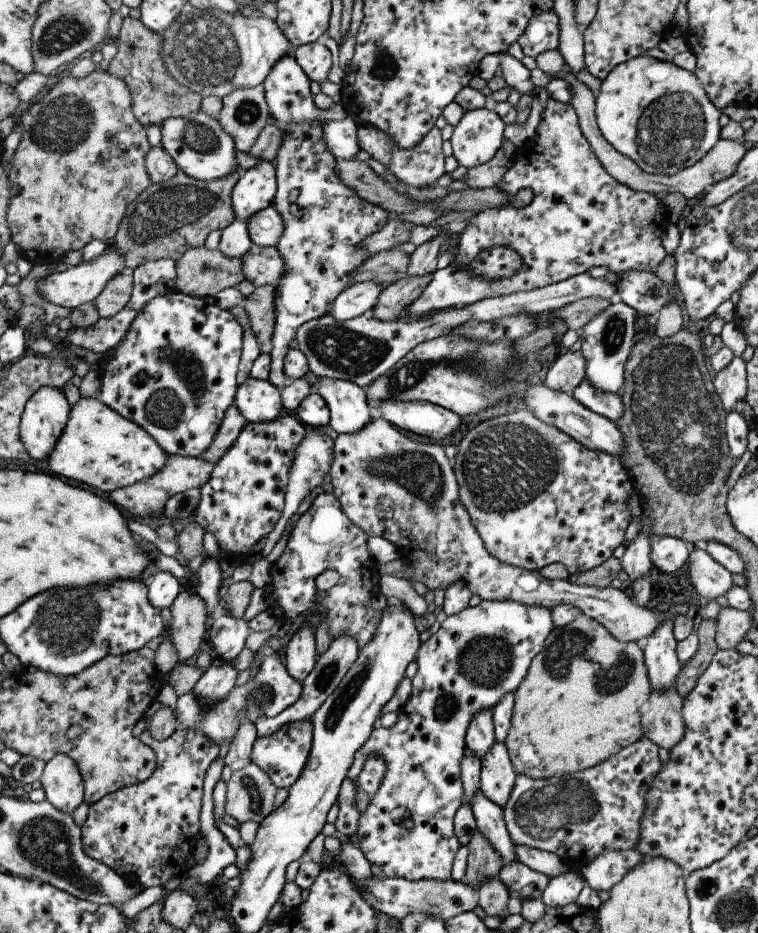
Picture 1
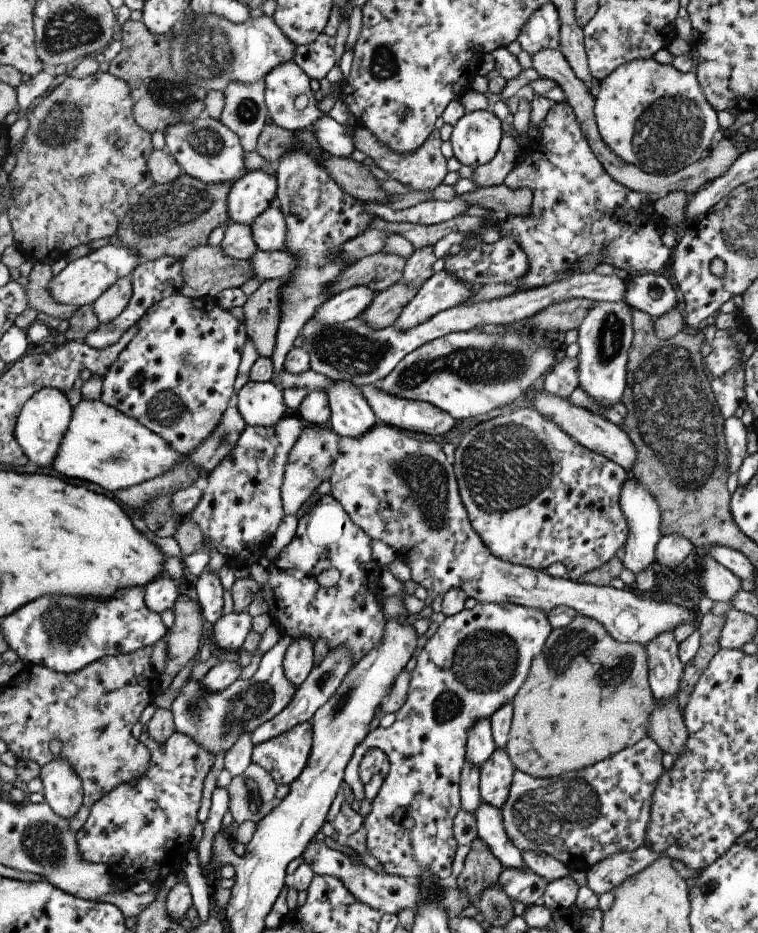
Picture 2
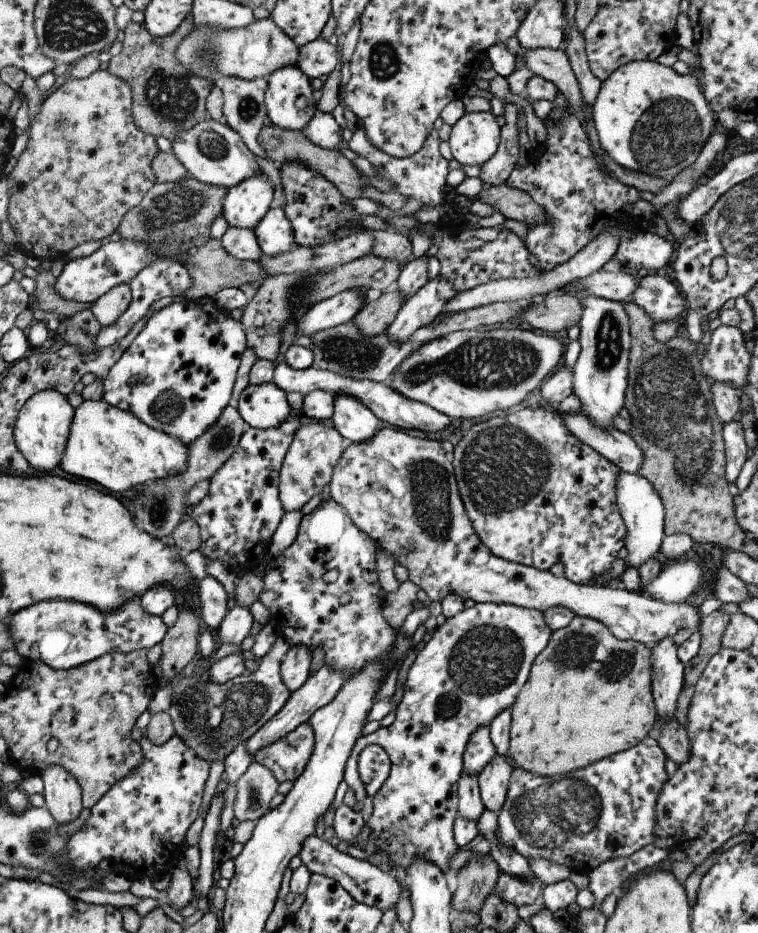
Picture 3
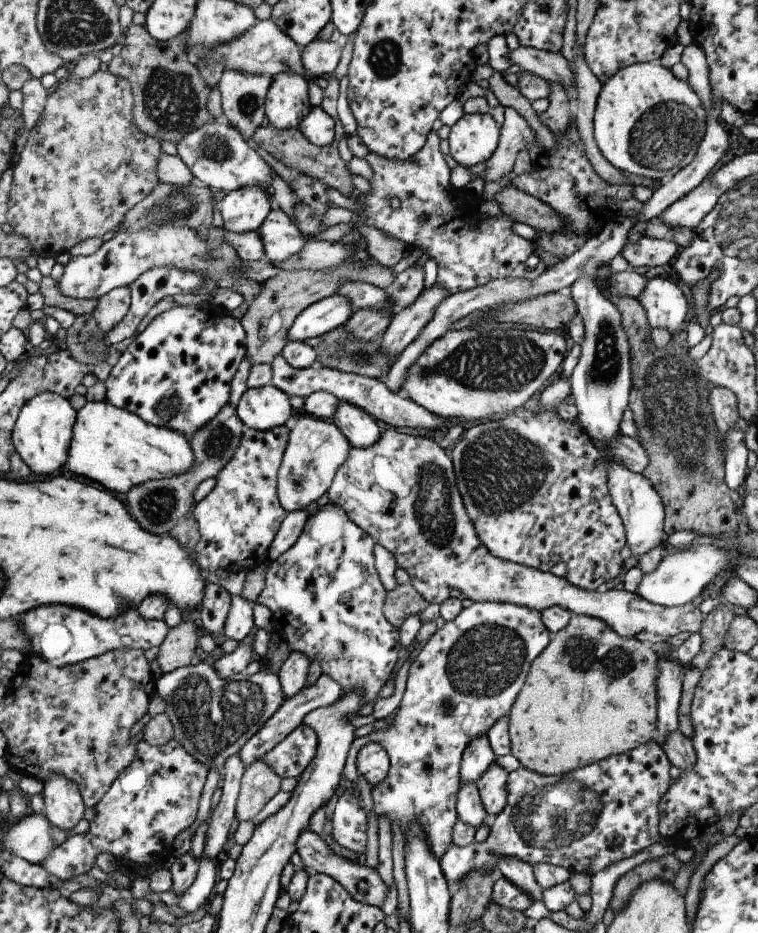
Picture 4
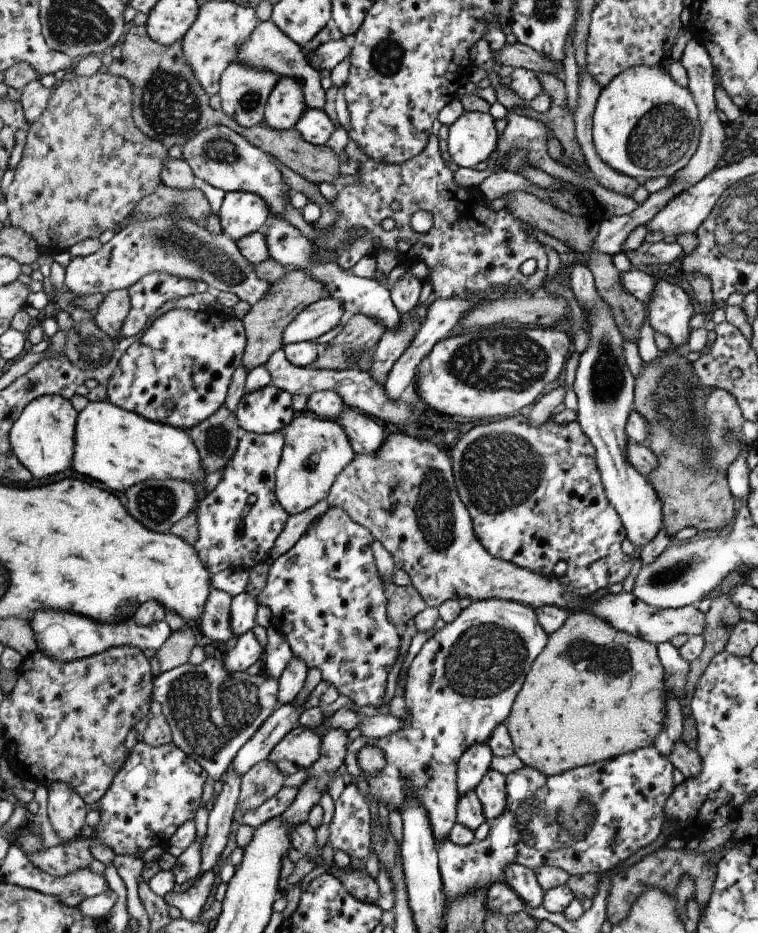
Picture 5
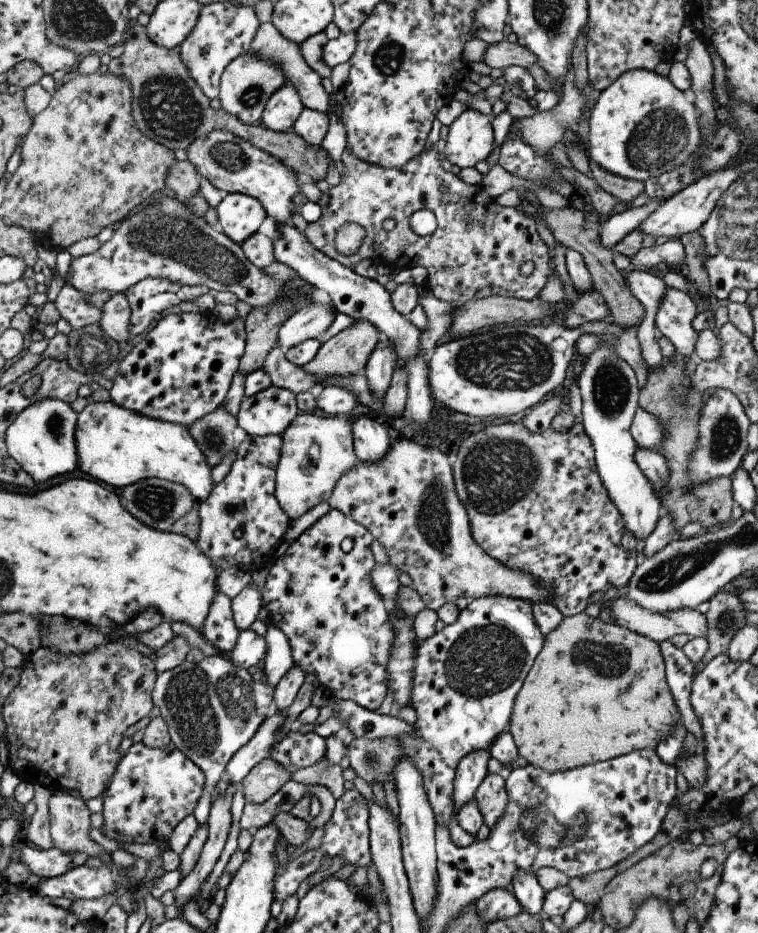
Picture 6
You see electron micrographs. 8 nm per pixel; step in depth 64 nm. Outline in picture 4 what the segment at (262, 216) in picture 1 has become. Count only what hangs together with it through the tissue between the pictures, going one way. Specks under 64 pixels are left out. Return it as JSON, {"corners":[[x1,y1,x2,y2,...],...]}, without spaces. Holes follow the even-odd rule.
{"corners":[[277,206,260,226,266,258,272,263,285,262,303,250,308,240,298,226]]}

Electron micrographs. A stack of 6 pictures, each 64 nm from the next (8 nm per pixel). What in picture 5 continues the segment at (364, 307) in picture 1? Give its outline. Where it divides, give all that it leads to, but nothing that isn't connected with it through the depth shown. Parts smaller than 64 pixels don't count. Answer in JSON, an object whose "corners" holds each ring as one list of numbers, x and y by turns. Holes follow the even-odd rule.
{"corners":[[331,297,319,299,301,310,286,326,283,333,283,347,291,343,316,341,332,330,344,314,345,311,338,300]]}

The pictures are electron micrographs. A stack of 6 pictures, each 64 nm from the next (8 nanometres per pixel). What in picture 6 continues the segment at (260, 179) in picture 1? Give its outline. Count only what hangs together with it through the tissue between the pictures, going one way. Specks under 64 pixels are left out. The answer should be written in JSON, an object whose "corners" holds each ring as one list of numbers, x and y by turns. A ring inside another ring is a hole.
{"corners":[[241,193,224,194,224,199,215,210,217,211,218,227,221,232,238,245,242,245,248,238,257,234,260,226,267,218,264,208,258,203,257,199]]}

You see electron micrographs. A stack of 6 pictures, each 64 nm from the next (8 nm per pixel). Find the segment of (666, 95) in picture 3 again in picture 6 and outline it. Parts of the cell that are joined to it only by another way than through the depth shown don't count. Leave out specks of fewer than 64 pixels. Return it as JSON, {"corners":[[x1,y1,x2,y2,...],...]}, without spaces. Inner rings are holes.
{"corners":[[643,69,629,71,599,95,599,100,594,103,589,116,587,156,606,172,644,183,681,165,691,156,688,150,697,148,701,136,700,113,695,108,690,93,675,88,668,76]]}

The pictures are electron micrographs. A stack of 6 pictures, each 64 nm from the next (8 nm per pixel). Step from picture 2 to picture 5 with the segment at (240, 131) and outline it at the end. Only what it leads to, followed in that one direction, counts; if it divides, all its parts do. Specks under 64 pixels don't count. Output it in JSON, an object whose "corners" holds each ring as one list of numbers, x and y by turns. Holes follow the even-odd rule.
{"corners":[[239,61,232,62,219,81,219,95,223,112,236,120,243,128,263,124,268,96,279,82,279,78,280,75,270,70,249,66]]}

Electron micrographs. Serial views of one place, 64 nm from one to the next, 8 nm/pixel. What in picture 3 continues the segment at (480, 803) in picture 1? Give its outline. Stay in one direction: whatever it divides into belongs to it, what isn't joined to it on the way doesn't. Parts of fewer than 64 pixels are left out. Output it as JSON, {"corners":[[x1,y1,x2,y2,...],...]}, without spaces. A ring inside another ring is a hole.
{"corners":[[484,808,484,812,482,812,482,816,478,818,477,822,479,834,490,844,489,854,494,859,494,862,498,864,501,872,506,872,506,874,516,876,516,878,533,877,532,869,525,855,510,850,498,840,498,836,496,836,496,830,498,830,498,813]]}

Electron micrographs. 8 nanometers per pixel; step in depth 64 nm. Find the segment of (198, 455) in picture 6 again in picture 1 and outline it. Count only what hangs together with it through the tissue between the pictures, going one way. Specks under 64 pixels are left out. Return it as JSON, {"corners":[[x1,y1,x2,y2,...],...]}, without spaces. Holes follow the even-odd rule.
{"corners":[[80,398,71,406,68,418,55,450,47,459,50,470,58,477,64,476,110,493,152,476,169,459,170,455,158,446,149,432,133,420,120,416,99,398]]}

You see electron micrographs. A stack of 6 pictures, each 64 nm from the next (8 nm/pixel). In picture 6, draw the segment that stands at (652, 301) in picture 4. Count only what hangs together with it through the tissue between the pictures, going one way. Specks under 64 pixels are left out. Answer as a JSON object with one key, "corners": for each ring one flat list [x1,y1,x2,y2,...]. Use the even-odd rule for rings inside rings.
{"corners":[[667,288,663,302,655,317,656,334,667,337,678,354,695,357,695,347,700,337,692,327,698,310,695,300,680,290]]}

